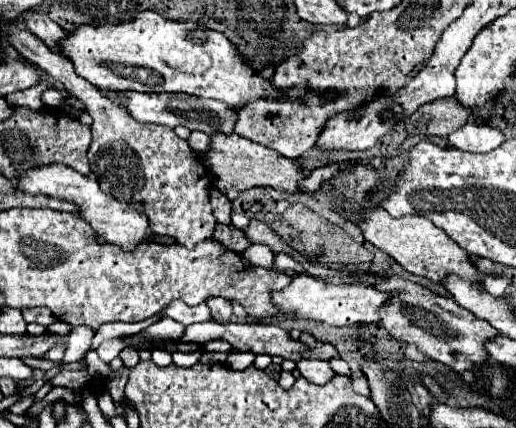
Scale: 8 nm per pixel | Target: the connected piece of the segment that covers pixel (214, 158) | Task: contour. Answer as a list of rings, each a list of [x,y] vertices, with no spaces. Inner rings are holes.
[[[217,133],[211,137],[211,151],[203,155],[203,163],[209,167],[213,179],[217,181],[215,185],[221,189],[223,195],[229,191],[247,191],[253,187],[271,187],[277,191],[287,191],[287,193],[297,193],[299,183],[307,177],[299,161],[291,161],[283,157],[281,153],[257,145],[249,139],[243,139],[239,135],[223,135]]]

